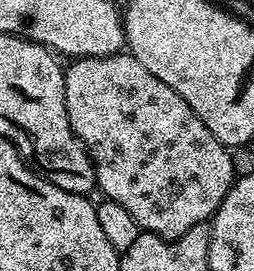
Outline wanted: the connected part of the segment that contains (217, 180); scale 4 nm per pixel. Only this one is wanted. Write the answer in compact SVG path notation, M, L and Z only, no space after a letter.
M129 54L101 58L83 56L75 59L71 64L74 65L65 69L66 77L64 78L66 113L68 114L68 122L74 131L74 137L86 148L91 162L94 163L97 191L99 193L102 191L101 195L105 199L120 202L120 206L124 206L124 210L128 210L128 214L132 214L132 218L136 218L138 227L142 232L152 232L155 236L165 240L175 240L183 236L188 230L192 230L197 224L206 224L213 217L220 202L224 202L228 190L234 185L236 173L231 149L214 137L212 130L208 130L208 126L204 126L202 119L190 109L188 102L184 102L184 98L180 98L180 94L176 94L176 90L172 90L172 86L168 86L168 82L160 82L160 78L156 78L156 74L151 74L146 67L140 66L140 62L136 62L134 56Z

